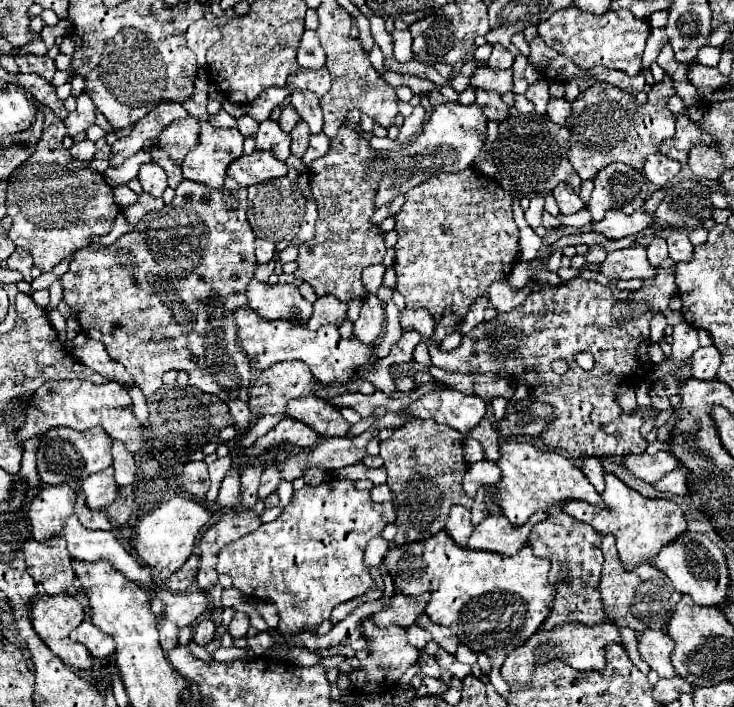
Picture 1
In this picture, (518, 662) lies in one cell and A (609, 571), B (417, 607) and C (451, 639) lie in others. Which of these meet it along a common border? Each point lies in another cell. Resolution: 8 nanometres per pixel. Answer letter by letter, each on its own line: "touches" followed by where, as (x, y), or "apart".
A: touches (613, 623)
B: apart
C: apart

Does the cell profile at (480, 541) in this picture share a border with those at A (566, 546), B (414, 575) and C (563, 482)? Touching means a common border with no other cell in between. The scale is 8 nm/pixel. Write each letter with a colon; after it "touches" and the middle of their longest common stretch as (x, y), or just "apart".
A: touches (532, 528)
B: touches (495, 551)
C: touches (525, 523)

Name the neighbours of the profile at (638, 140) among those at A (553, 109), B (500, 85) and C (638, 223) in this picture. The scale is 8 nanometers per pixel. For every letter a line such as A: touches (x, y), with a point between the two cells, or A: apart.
A: touches (571, 115)
B: apart
C: apart

